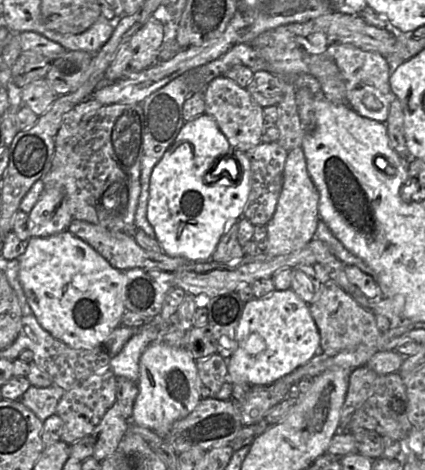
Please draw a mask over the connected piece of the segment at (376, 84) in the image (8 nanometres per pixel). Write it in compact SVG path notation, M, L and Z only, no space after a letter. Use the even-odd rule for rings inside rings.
M342 43L329 45L325 53L333 58L345 80L348 105L364 118L385 123L390 103L397 98L390 87L390 69L386 58L379 53L364 51L351 44ZM366 94L373 94L377 97L381 102L379 110L372 111L365 107L362 100Z

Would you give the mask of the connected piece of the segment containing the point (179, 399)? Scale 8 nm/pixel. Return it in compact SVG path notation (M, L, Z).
M162 341L153 342L139 360L138 389L129 424L148 428L165 437L173 423L191 413L201 400L197 389L196 361L181 347L171 347Z

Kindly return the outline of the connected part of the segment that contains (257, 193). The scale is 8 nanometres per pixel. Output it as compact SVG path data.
M259 143L245 152L250 161L250 192L243 217L254 226L266 226L273 217L283 186L283 173L288 152L278 143Z

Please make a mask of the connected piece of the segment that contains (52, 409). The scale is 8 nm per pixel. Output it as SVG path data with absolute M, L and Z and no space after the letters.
M54 384L46 388L31 385L23 393L20 401L44 422L48 417L56 414L56 407L64 393L62 387Z

